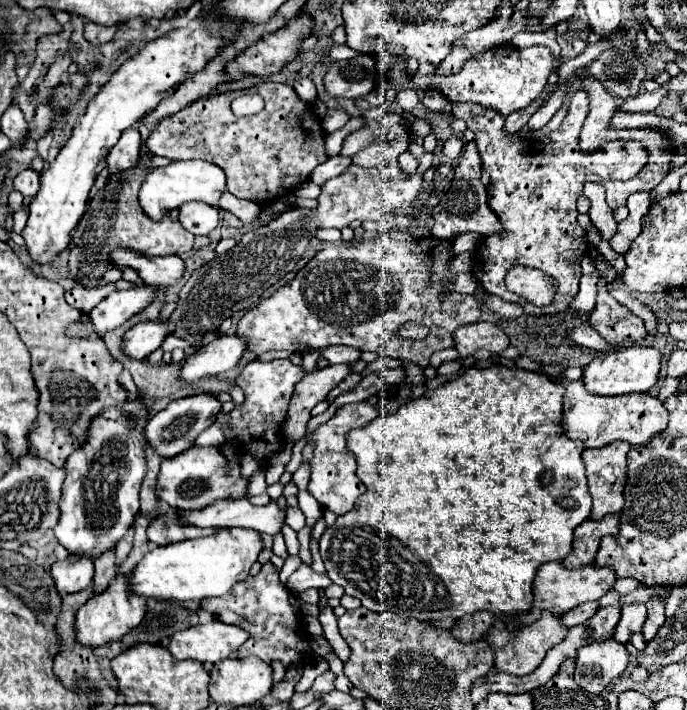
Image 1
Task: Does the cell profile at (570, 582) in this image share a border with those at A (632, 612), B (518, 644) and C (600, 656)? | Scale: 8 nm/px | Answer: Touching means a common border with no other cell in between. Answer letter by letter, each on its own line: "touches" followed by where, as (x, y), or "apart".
A: apart
B: touches (540, 616)
C: apart

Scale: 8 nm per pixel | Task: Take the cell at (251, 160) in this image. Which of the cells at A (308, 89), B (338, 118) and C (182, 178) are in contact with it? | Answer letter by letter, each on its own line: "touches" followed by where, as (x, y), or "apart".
A: touches (300, 97)
B: touches (323, 127)
C: touches (208, 162)

